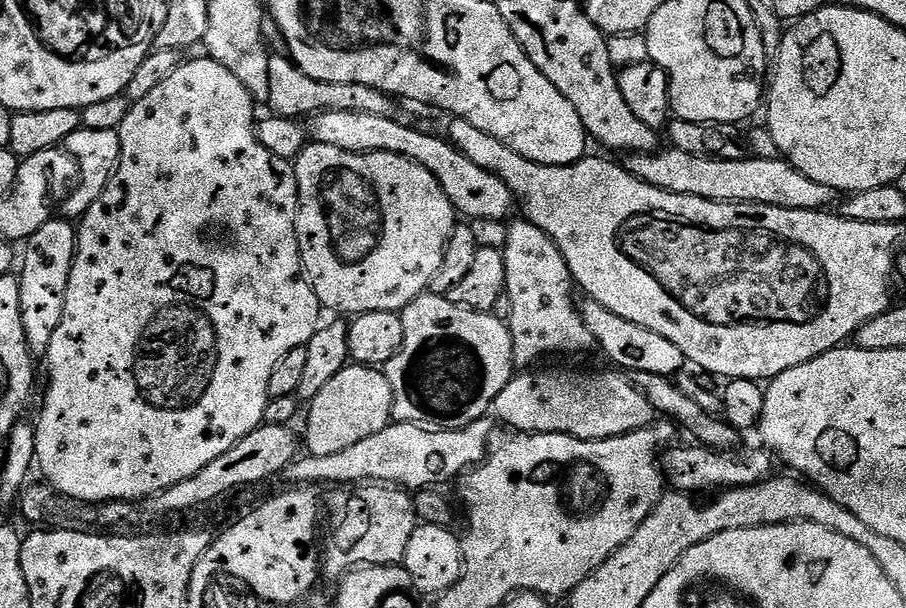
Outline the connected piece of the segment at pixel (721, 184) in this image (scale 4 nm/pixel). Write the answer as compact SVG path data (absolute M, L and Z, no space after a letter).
M669 147L667 151L657 150L651 154L633 155L629 159L632 161L627 161L626 167L638 179L656 188L664 188L667 192L677 192L683 196L721 200L723 204L765 204L790 210L814 212L831 209L833 207L831 204L835 205L838 200L836 189L822 186L822 182L814 182L814 178L806 178L783 158L715 160L705 156L686 154L674 147Z

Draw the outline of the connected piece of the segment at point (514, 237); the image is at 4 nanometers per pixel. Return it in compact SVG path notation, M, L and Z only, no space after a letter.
M526 218L513 219L508 224L506 246L502 249L506 258L506 308L508 316L506 323L512 334L512 363L517 369L528 370L533 367L535 360L543 356L552 356L561 352L568 356L571 352L588 352L594 348L596 339L586 326L583 311L578 307L578 300L572 297L574 281L572 271L566 266L566 258L558 250L558 246L538 226L534 226Z

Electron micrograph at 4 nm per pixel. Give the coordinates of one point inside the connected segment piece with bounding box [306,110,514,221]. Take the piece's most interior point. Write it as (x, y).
(482, 196)

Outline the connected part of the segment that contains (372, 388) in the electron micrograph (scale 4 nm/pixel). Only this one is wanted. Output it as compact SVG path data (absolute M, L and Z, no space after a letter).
M349 363L338 374L334 374L334 378L330 378L330 382L326 382L326 386L322 386L322 390L318 390L318 394L307 405L306 416L308 412L308 448L307 451L314 456L325 456L326 454L338 454L338 450L347 450L350 446L362 442L362 438L370 438L370 434L378 434L378 430L382 430L386 425L393 423L392 415L392 387L388 381L387 375L379 368L369 368L367 364Z

